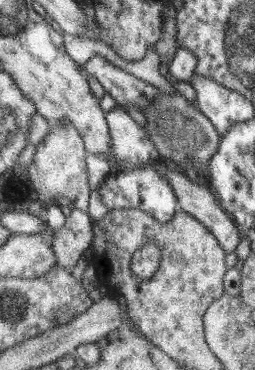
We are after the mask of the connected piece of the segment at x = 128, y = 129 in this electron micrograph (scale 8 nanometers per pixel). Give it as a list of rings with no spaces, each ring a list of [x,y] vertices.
[[[124,108],[110,110],[106,120],[112,136],[109,162],[113,173],[143,169],[146,162],[160,159],[145,129]]]

